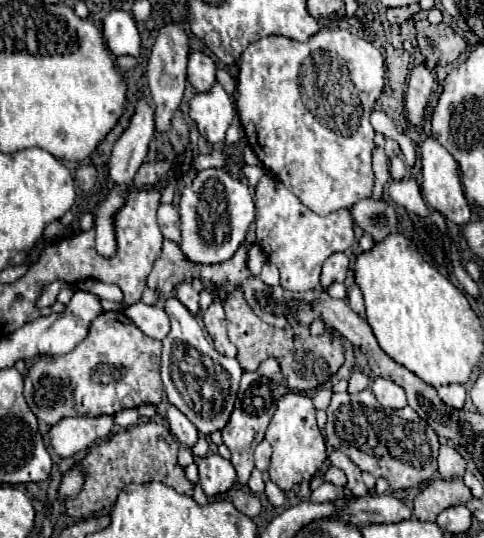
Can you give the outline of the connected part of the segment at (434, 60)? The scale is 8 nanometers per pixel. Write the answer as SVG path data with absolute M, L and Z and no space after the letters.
M418 20L416 38L430 70L436 66L448 66L466 50L466 42L444 22L432 26L428 20Z

